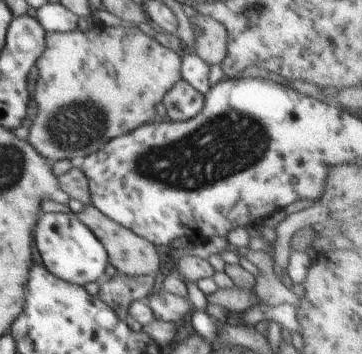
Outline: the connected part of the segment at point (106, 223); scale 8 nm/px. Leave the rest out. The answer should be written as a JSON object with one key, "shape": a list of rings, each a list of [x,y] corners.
{"shape":[[[93,205],[83,206],[83,210],[76,214],[81,224],[86,224],[91,229],[91,234],[95,234],[95,238],[103,244],[107,251],[107,258],[119,274],[123,273],[127,276],[140,277],[143,275],[157,275],[160,270],[161,258],[159,252],[150,240],[145,240],[142,236],[137,236],[135,232],[127,230],[121,224],[117,224],[111,218],[107,218],[100,210]]]}

